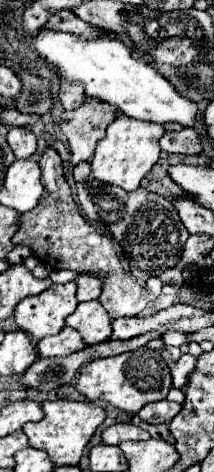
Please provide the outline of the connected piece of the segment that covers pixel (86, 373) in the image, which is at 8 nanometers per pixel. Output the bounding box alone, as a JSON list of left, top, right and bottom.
[76,347,172,413]

